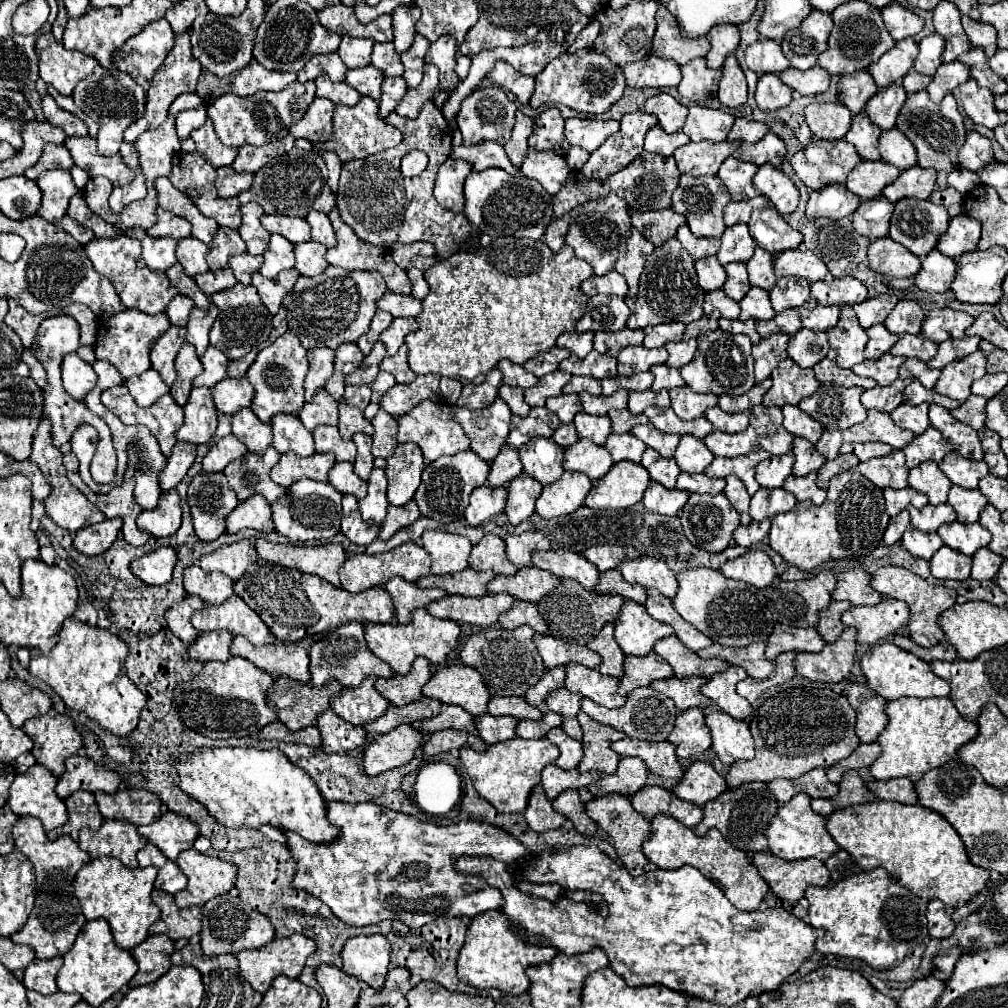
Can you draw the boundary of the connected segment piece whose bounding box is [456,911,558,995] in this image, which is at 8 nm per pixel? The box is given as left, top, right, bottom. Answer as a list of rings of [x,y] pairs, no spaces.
[[[486,911],[472,919],[466,931],[464,947],[458,955],[458,979],[478,989],[500,989],[508,995],[524,993],[530,987],[526,969],[530,965],[550,961],[558,949],[548,945],[536,945],[519,937],[512,929],[513,923],[502,911]]]

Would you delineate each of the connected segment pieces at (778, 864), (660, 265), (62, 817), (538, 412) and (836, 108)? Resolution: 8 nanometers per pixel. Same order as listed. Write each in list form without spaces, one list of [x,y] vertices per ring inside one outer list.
[[[756,853],[752,865],[770,885],[770,891],[792,905],[804,897],[806,887],[826,887],[830,881],[830,871],[824,861],[814,857],[804,861],[782,861],[772,853]]]
[[[674,237],[668,243],[656,247],[652,255],[646,259],[636,297],[626,297],[626,305],[630,307],[630,317],[626,327],[642,329],[646,325],[672,323],[672,321],[690,323],[692,319],[700,319],[702,301],[704,301],[704,291],[696,279],[694,259],[690,257],[688,251],[682,249],[680,241]]]
[[[32,765],[26,773],[16,775],[10,787],[8,807],[16,815],[38,817],[44,831],[52,831],[68,821],[64,801],[56,795],[56,777],[42,765]]]
[[[532,407],[526,417],[512,415],[508,443],[516,449],[528,443],[532,437],[552,437],[554,431],[560,427],[560,421],[552,411],[546,407]]]
[[[812,103],[806,107],[806,123],[814,137],[836,141],[846,135],[852,115],[842,103]]]

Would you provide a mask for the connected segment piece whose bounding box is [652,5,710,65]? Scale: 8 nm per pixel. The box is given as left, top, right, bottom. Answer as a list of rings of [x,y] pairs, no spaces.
[[[660,5],[656,11],[656,33],[652,39],[652,53],[662,59],[672,59],[678,65],[690,63],[696,57],[706,57],[708,53],[708,39],[698,37],[698,39],[688,39],[680,33],[680,27],[674,19],[674,15]]]

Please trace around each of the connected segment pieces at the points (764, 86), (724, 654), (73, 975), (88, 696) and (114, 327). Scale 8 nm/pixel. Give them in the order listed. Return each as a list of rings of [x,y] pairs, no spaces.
[[[764,73],[758,79],[756,87],[756,103],[764,111],[774,111],[780,107],[786,107],[792,101],[792,89],[784,85],[778,75]]]
[[[754,641],[746,647],[724,647],[720,643],[712,643],[710,647],[698,651],[698,655],[704,659],[720,657],[730,665],[744,667],[752,679],[766,679],[772,673],[774,663],[766,659],[764,647],[766,647],[764,641]]]
[[[94,919],[84,925],[84,931],[76,937],[76,943],[68,955],[64,955],[64,965],[58,971],[58,987],[64,993],[78,993],[82,999],[98,1007],[106,999],[110,999],[116,991],[120,991],[128,981],[136,975],[138,965],[130,951],[116,947],[112,933],[108,929],[108,923],[104,919]]]
[[[74,617],[64,621],[60,631],[60,643],[48,653],[40,649],[30,649],[30,675],[46,681],[66,703],[66,707],[84,711],[90,719],[98,721],[104,729],[114,735],[128,735],[136,729],[146,697],[128,679],[124,669],[124,659],[128,655],[128,645],[114,633],[102,627],[82,623]]]
[[[132,309],[116,313],[110,319],[106,319],[98,329],[98,339],[94,345],[96,359],[110,361],[122,373],[124,379],[128,379],[132,375],[142,375],[144,371],[150,369],[150,357],[148,355],[150,355],[152,339],[162,335],[168,327],[170,327],[170,321],[168,321],[166,313],[144,315],[142,311],[132,311]]]

